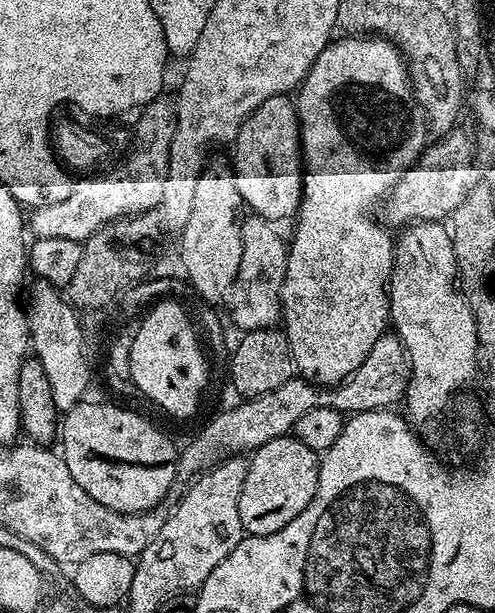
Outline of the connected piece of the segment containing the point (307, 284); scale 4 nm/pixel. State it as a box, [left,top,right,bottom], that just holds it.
[280,36,430,386]

